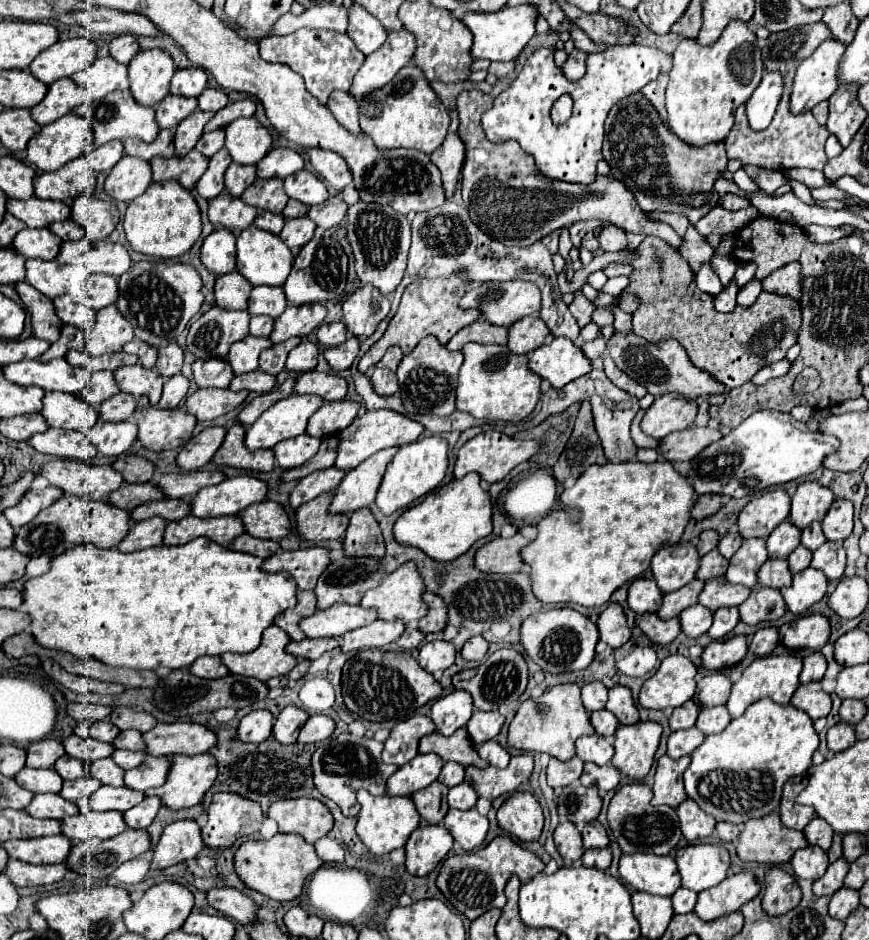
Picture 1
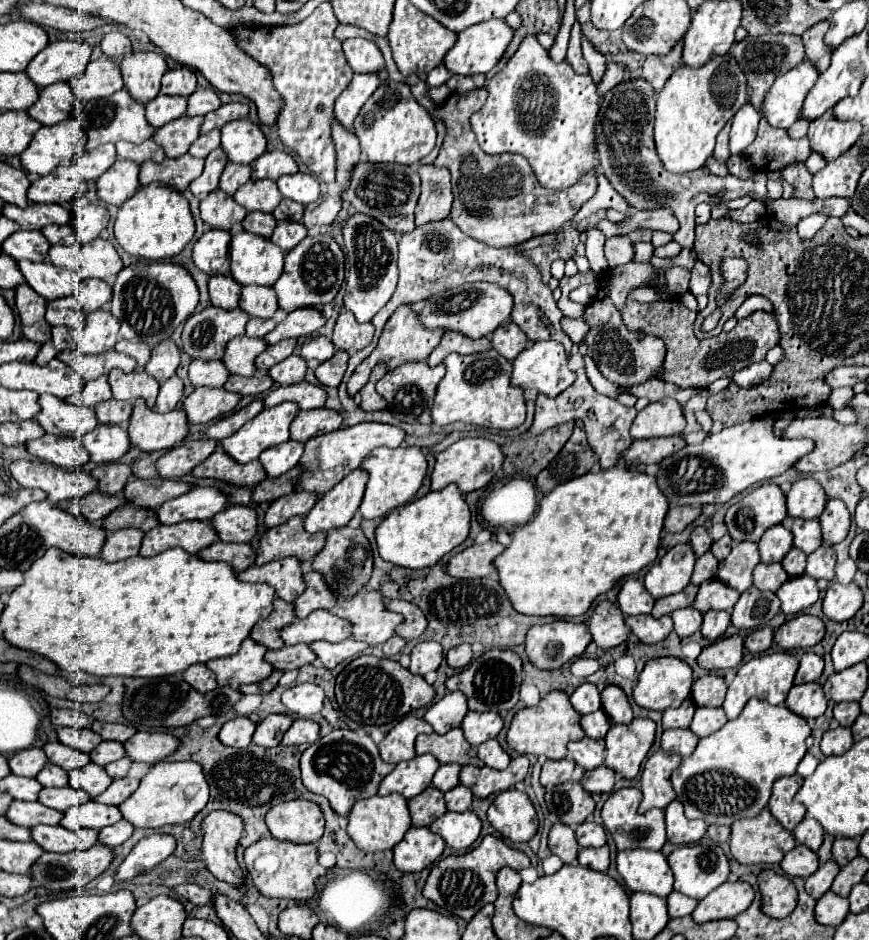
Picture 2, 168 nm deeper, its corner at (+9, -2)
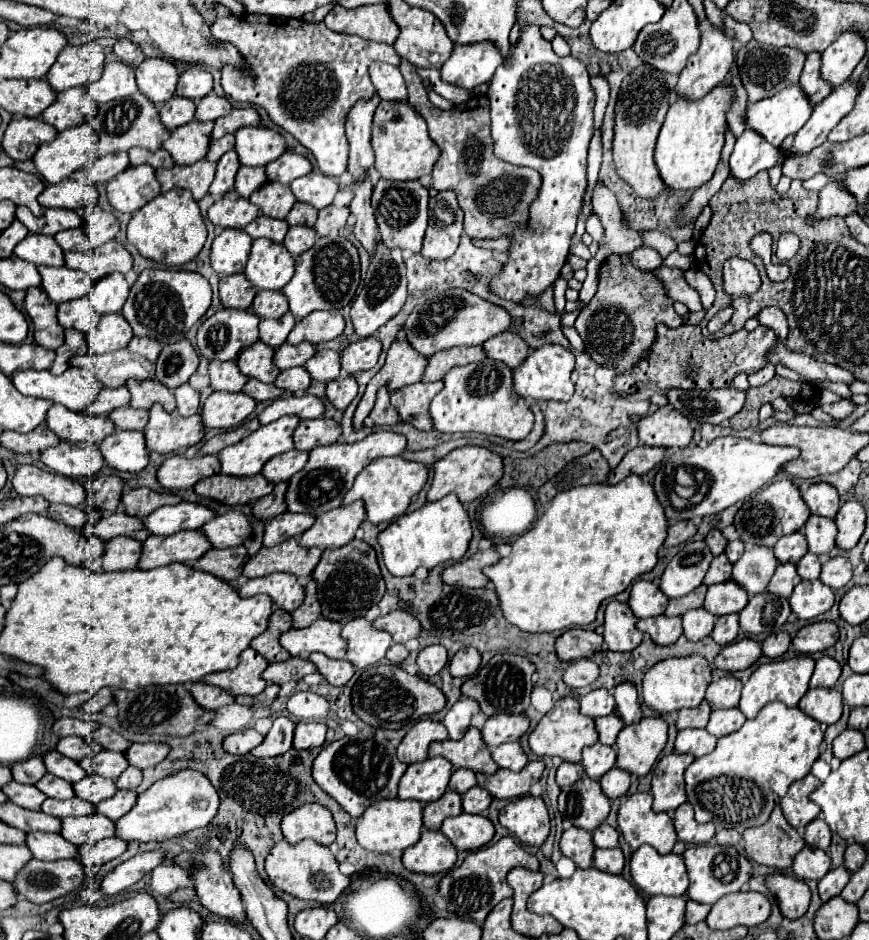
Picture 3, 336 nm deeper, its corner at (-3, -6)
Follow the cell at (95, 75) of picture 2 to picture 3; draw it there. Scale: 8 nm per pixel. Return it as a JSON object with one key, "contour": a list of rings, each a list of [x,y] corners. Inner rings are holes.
{"contour":[[[120,60],[108,62],[104,66],[104,74],[98,82],[88,86],[88,94],[98,102],[104,104],[108,100],[124,98],[136,92],[136,80],[134,80],[134,68],[130,64],[124,64]]]}

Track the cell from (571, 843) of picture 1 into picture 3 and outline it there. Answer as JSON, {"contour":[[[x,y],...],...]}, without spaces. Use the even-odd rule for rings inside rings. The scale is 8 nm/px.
{"contour":[[[570,828],[562,834],[560,850],[564,856],[572,858],[578,868],[590,868],[596,848],[590,832],[584,832],[584,828]]]}

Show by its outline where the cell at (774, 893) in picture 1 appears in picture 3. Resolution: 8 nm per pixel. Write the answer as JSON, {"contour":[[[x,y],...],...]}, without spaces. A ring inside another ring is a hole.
{"contour":[[[772,874],[766,878],[768,890],[778,898],[780,912],[790,918],[802,918],[810,904],[810,888],[804,880],[784,876],[784,874]]]}

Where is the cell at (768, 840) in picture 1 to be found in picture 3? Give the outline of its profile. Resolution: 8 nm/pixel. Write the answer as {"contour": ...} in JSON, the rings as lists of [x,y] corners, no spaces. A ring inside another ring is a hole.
{"contour":[[[780,806],[774,808],[766,824],[748,828],[744,842],[750,860],[778,870],[790,868],[794,856],[804,848],[804,838],[786,822]]]}

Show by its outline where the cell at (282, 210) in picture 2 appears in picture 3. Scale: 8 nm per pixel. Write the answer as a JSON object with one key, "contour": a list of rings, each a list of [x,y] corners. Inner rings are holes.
{"contour":[[[296,202],[292,206],[292,210],[290,210],[290,214],[286,216],[286,222],[290,226],[298,226],[298,224],[302,224],[302,226],[314,226],[316,216],[318,216],[316,208],[312,208],[310,204],[304,204],[304,202]]]}

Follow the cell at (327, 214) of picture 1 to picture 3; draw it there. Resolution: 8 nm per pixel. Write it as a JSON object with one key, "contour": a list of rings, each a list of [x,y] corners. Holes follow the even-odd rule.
{"contour":[[[328,206],[322,208],[318,212],[318,220],[314,224],[314,230],[318,232],[318,236],[328,236],[330,230],[334,228],[342,228],[346,224],[350,210],[348,208],[338,208],[338,206]]]}

